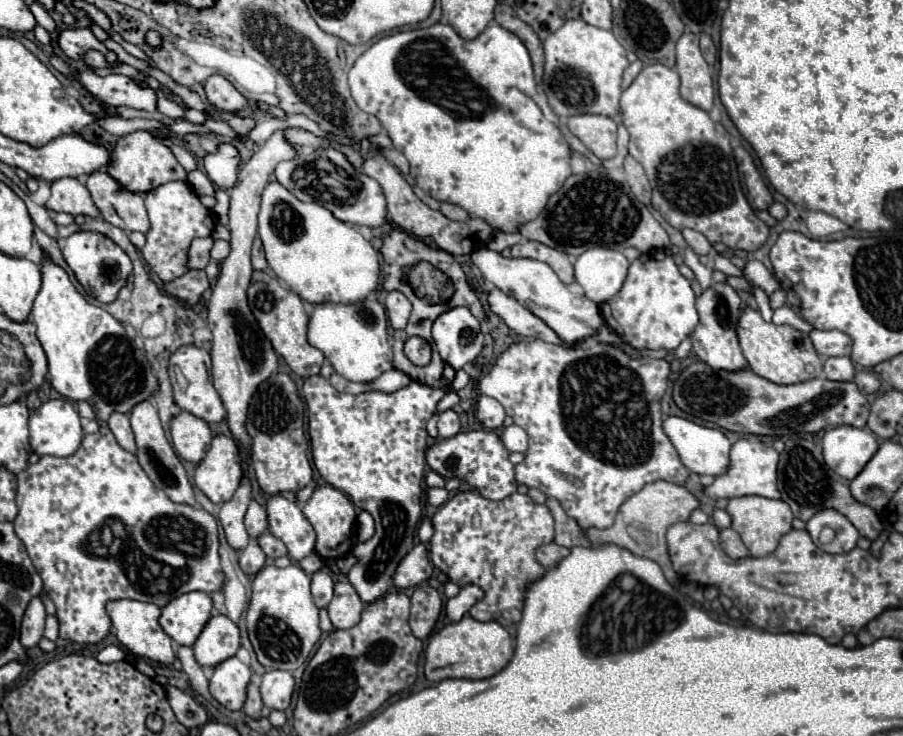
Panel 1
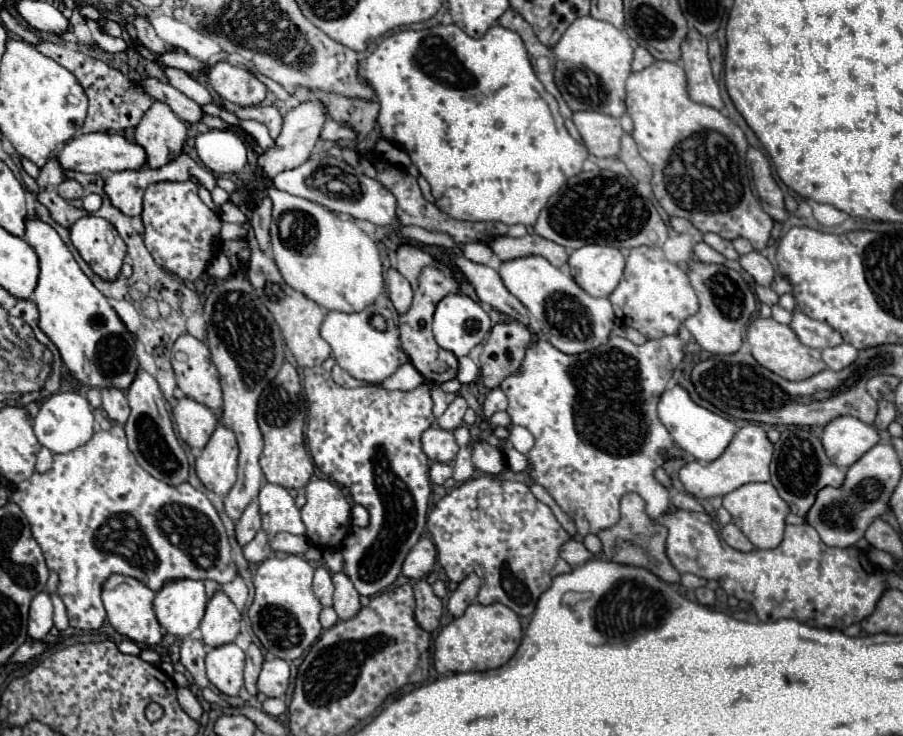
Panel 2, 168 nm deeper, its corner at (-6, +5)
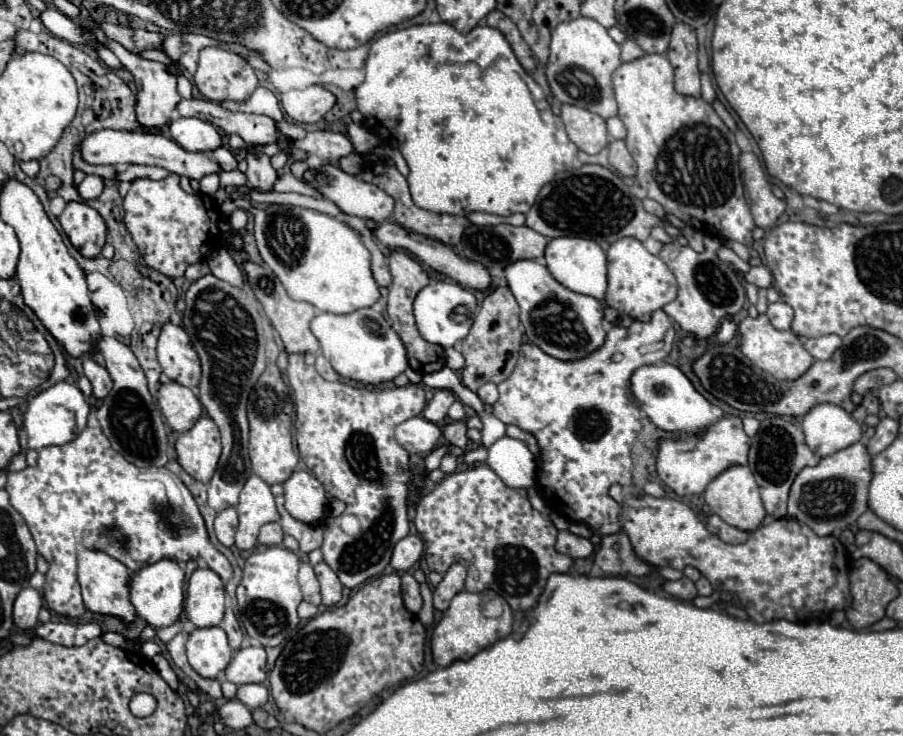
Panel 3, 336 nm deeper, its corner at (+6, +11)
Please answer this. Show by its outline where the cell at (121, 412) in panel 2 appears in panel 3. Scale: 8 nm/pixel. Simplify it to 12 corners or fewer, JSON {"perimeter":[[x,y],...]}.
{"perimeter":[[87,357],[83,371],[93,395],[103,399],[113,379],[103,365]]}

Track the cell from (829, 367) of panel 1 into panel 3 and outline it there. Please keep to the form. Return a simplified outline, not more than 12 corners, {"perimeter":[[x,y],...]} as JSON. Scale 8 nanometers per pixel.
{"perimeter":[[839,335],[807,339],[815,359],[829,359],[841,345]]}

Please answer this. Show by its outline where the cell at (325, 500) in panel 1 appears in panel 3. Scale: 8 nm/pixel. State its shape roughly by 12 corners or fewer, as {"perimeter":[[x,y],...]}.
{"perimeter":[[309,471],[283,483],[285,509],[303,523],[325,519],[327,495]]}

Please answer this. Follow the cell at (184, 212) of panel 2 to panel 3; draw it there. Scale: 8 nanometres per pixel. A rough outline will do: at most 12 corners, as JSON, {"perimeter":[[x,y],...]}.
{"perimeter":[[135,179],[123,221],[167,277],[221,247],[213,199]]}

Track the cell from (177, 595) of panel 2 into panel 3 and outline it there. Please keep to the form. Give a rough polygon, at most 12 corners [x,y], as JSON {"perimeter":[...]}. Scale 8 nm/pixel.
{"perimeter":[[173,559],[133,573],[129,599],[155,629],[183,611],[185,573]]}

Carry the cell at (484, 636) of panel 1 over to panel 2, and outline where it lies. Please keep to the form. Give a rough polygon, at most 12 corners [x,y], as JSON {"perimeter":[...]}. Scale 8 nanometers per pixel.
{"perimeter":[[471,603],[435,639],[437,673],[505,665],[517,615]]}

